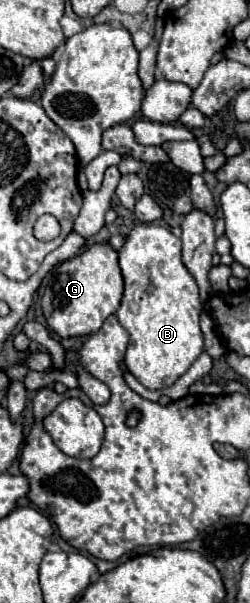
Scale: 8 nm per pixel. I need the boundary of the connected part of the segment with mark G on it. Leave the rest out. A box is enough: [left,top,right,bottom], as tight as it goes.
[42,243,124,337]

